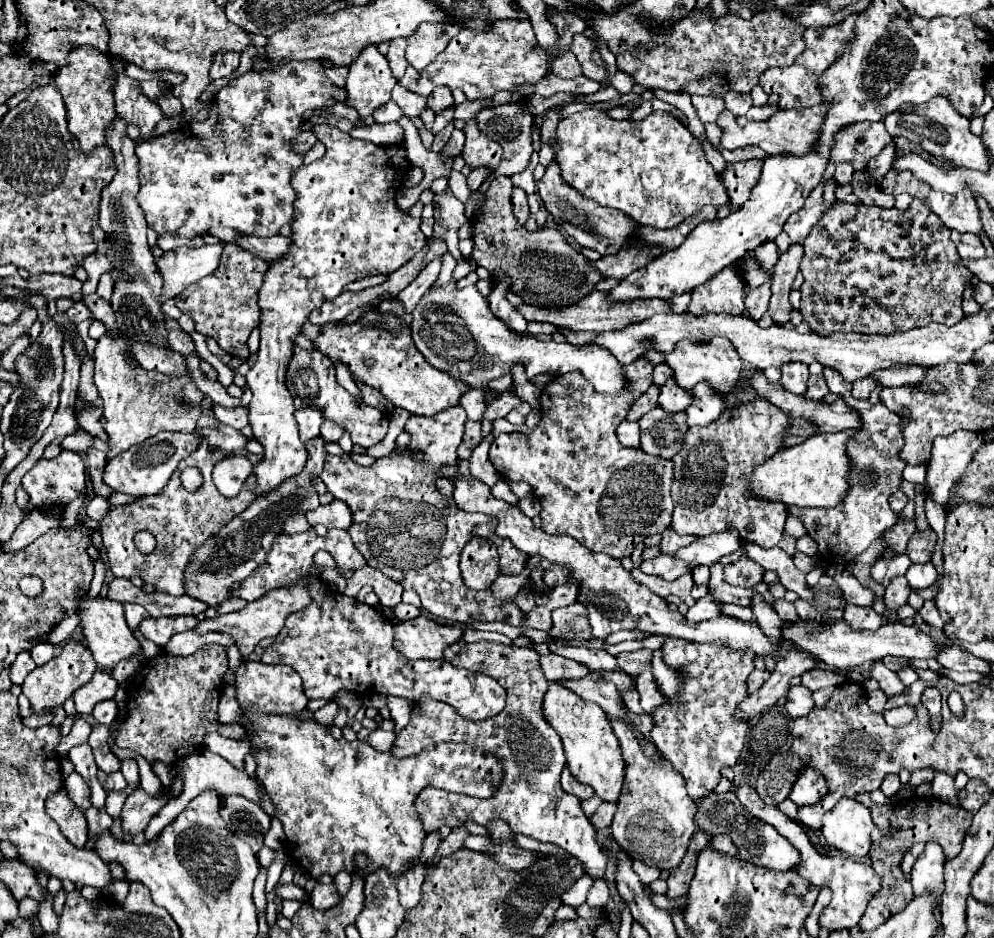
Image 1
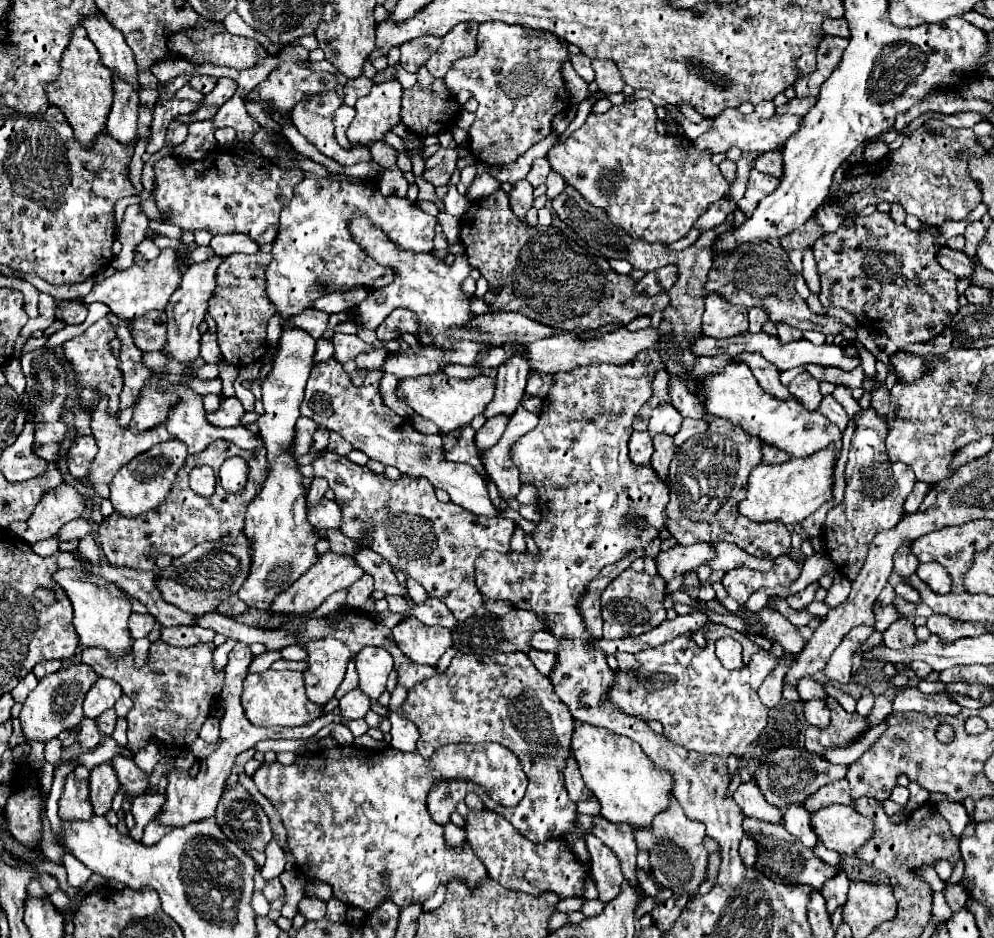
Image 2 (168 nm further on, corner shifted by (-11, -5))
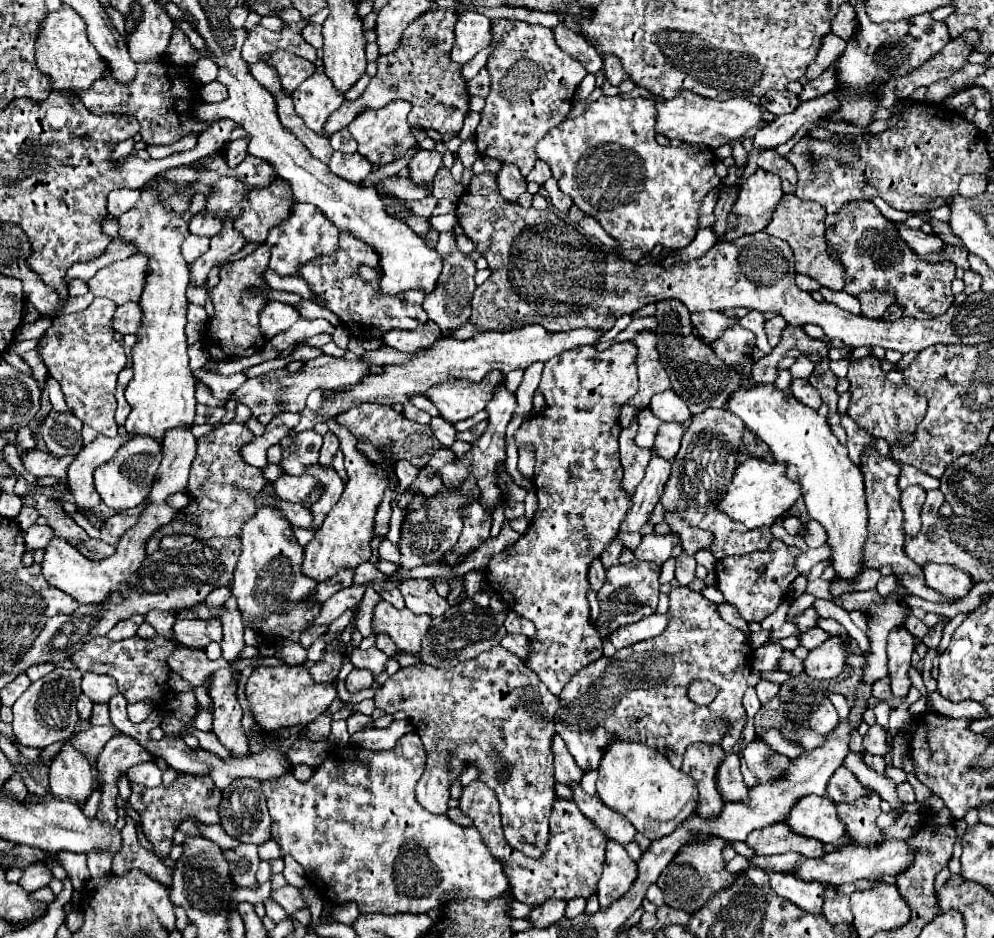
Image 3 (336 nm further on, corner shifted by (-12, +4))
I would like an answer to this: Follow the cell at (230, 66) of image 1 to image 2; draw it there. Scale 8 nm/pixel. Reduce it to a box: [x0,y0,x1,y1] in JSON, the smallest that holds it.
[174,78,238,125]

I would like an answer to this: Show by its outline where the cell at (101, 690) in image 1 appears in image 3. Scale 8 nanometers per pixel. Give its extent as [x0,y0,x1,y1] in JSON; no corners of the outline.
[81,673,117,703]

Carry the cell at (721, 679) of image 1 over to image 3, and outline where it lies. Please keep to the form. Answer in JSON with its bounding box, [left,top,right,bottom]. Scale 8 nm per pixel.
[553,587,751,773]

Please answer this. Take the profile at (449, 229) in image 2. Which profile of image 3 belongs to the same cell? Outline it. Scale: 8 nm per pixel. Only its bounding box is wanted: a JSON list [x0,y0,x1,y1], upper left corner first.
[398,195,437,218]

